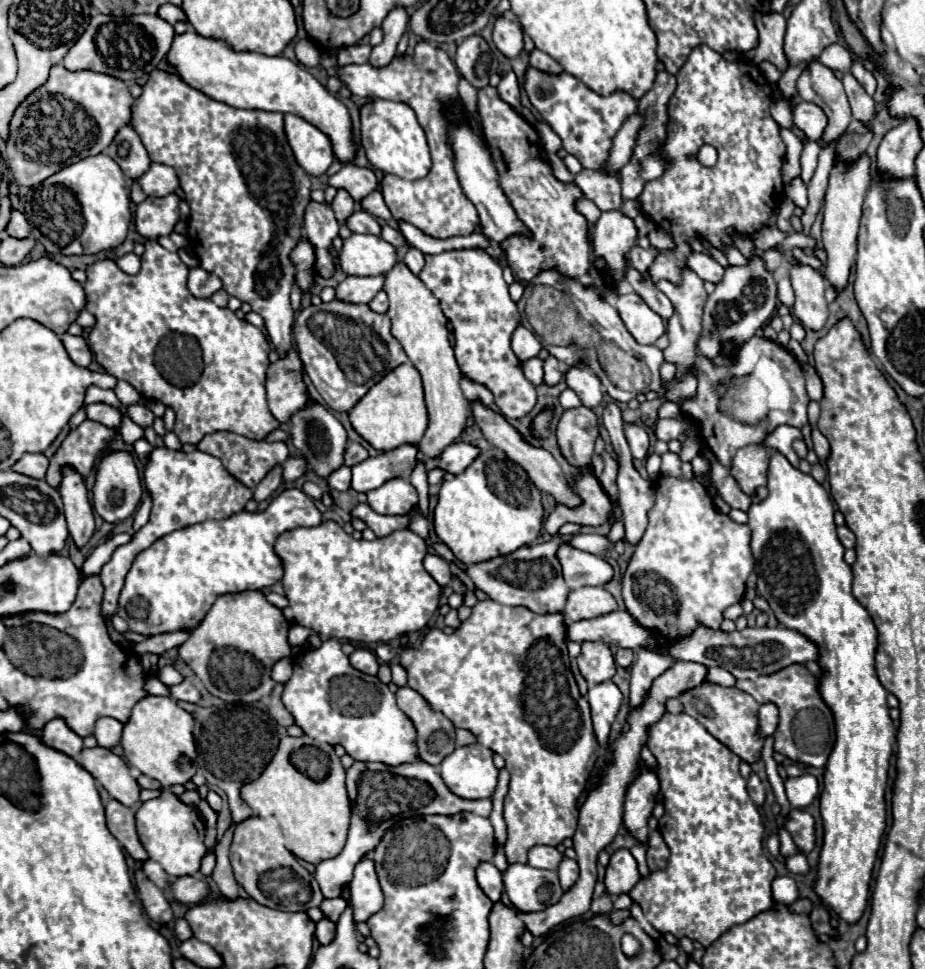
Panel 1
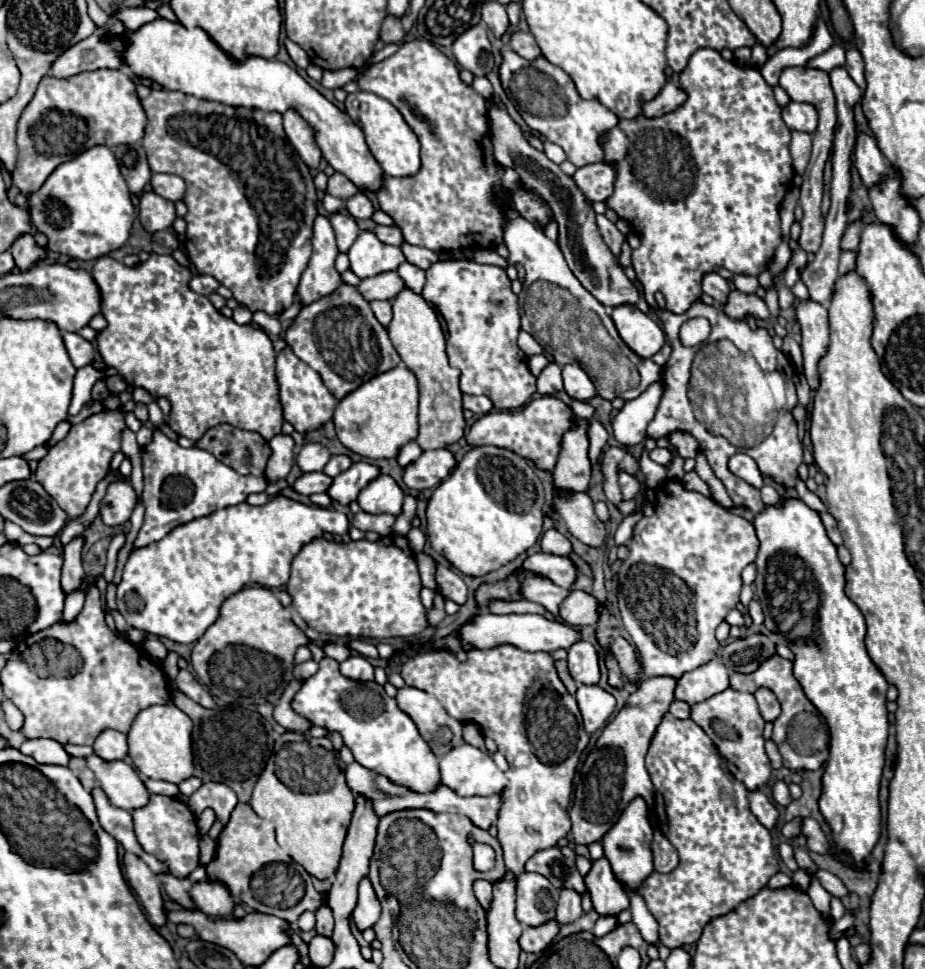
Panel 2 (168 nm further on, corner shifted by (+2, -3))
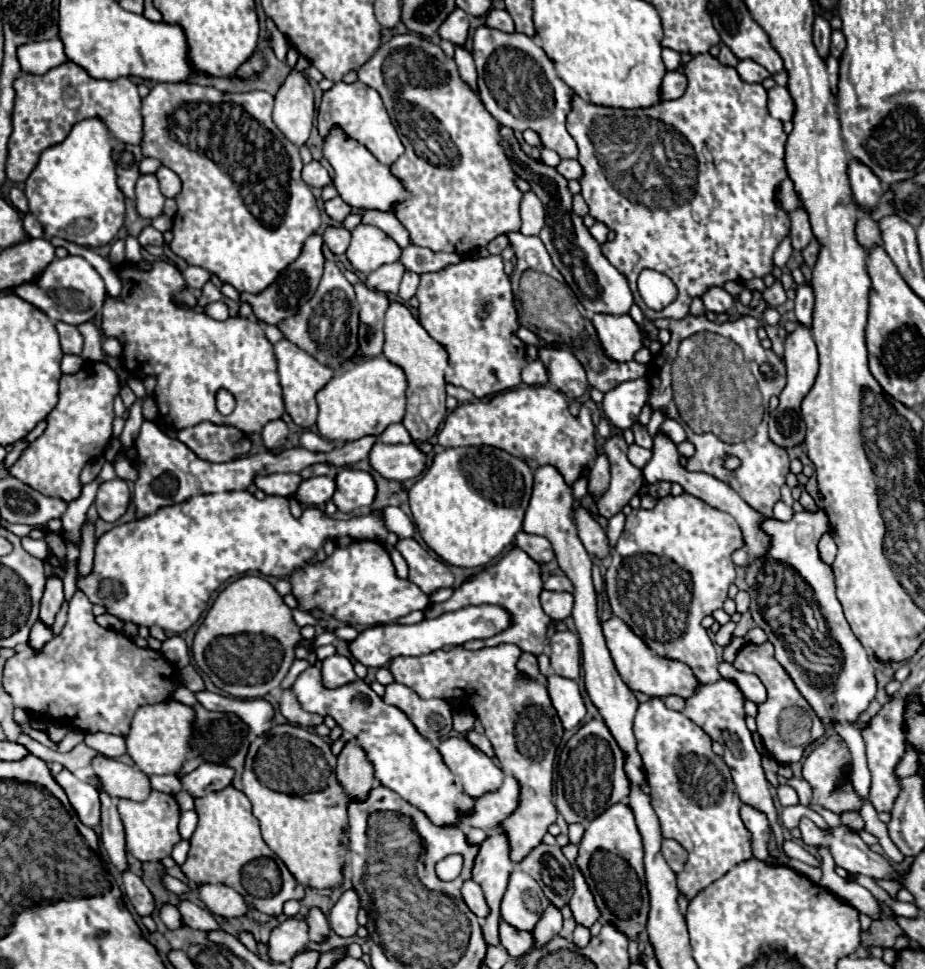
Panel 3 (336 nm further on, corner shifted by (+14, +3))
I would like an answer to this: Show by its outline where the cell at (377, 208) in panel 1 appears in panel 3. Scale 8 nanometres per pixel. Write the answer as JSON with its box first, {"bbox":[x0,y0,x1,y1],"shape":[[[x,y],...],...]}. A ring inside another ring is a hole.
{"bbox":[324,197,350,223],"shape":[[[334,197],[334,199],[330,199],[330,201],[324,203],[324,211],[328,213],[330,219],[342,223],[346,219],[346,215],[350,213],[350,205],[346,205],[340,197]]]}

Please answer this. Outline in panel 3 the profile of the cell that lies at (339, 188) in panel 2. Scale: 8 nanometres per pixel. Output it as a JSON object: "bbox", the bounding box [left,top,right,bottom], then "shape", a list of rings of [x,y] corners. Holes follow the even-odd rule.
{"bbox":[302,159,332,187],"shape":[[[314,159],[304,165],[304,169],[302,169],[302,179],[304,179],[304,183],[310,185],[310,187],[326,187],[326,185],[332,183],[332,181],[330,181],[330,175],[328,175],[328,171],[322,167],[322,163],[320,163],[320,161],[314,161]]]}

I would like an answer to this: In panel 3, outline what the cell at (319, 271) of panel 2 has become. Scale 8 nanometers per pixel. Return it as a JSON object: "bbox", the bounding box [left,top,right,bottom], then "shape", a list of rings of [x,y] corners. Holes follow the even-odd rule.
{"bbox":[240,235,324,325],"shape":[[[312,235],[304,243],[304,249],[302,249],[300,257],[280,273],[280,277],[278,277],[278,281],[274,281],[274,285],[268,285],[262,293],[240,293],[240,303],[248,303],[258,321],[262,321],[266,325],[278,325],[286,317],[292,317],[294,313],[298,313],[298,309],[306,301],[310,301],[310,297],[316,293],[316,287],[320,283],[322,267],[324,267],[322,237]]]}

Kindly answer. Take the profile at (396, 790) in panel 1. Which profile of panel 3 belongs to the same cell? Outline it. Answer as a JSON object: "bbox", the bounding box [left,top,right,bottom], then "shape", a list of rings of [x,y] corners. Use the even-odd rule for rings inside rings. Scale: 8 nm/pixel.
{"bbox":[464,777,518,831],"shape":[[[504,777],[504,783],[498,791],[486,793],[476,799],[476,811],[464,815],[464,823],[484,831],[498,829],[510,813],[518,807],[518,781],[514,777]]]}

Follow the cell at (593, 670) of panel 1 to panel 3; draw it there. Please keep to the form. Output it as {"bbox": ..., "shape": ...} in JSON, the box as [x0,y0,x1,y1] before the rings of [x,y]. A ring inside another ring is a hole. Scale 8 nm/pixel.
{"bbox":[548,631,580,679],"shape":[[[556,631],[548,645],[550,665],[556,675],[566,679],[580,677],[580,639],[572,631]]]}

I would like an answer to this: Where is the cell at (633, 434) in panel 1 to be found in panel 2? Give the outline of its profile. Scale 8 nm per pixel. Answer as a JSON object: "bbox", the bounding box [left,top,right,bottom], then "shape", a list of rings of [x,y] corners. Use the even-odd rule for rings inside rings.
{"bbox":[614,383,662,447],"shape":[[[652,383],[638,399],[626,401],[620,413],[614,417],[614,437],[624,447],[634,447],[646,439],[646,425],[654,417],[654,411],[662,397],[662,383]]]}

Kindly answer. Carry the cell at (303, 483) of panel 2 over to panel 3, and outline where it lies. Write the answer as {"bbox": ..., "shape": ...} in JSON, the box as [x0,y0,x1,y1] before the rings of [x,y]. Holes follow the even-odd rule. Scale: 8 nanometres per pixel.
{"bbox":[254,473,302,497],"shape":[[[270,473],[262,477],[254,477],[254,485],[262,489],[266,495],[282,495],[290,497],[302,483],[302,477],[298,473]]]}

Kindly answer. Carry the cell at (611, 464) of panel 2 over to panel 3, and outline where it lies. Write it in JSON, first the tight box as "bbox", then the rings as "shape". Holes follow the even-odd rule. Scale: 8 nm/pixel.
{"bbox":[598,435,646,519],"shape":[[[612,435],[604,449],[602,449],[608,459],[610,459],[610,487],[608,491],[602,495],[602,499],[598,501],[598,513],[606,519],[610,519],[612,515],[620,513],[628,501],[640,491],[640,487],[646,483],[646,479],[642,477],[642,471],[638,467],[634,467],[628,457],[628,445],[622,439],[622,435]]]}

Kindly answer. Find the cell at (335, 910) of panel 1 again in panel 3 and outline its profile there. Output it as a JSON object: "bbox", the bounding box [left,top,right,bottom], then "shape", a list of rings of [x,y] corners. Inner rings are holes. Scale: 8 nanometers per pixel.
{"bbox":[306,907,330,943],"shape":[[[314,907],[314,909],[310,909],[306,921],[308,921],[308,929],[310,929],[310,939],[314,943],[322,943],[330,933],[330,923],[328,923],[326,915]]]}

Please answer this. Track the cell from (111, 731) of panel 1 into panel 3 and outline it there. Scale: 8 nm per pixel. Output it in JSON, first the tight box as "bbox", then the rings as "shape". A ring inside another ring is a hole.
{"bbox":[84,733,126,759],"shape":[[[86,733],[84,743],[92,749],[96,749],[104,757],[118,759],[120,755],[126,753],[126,741],[120,735],[110,735],[110,733]]]}

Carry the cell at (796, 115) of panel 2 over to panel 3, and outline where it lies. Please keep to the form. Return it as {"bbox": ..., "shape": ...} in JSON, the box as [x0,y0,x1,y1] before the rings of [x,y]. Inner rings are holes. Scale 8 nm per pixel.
{"bbox":[768,85,794,121],"shape":[[[774,85],[768,91],[768,109],[770,109],[770,115],[780,119],[780,121],[790,121],[792,119],[792,115],[794,115],[794,101],[792,101],[792,97],[790,97],[786,87]]]}

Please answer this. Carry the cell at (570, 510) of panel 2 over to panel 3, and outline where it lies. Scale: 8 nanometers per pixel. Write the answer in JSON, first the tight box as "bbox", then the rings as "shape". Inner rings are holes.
{"bbox":[574,507,610,559],"shape":[[[578,507],[574,511],[574,523],[578,527],[578,537],[586,547],[586,551],[598,559],[606,559],[610,555],[610,543],[606,531],[590,517],[590,513],[584,507]]]}

